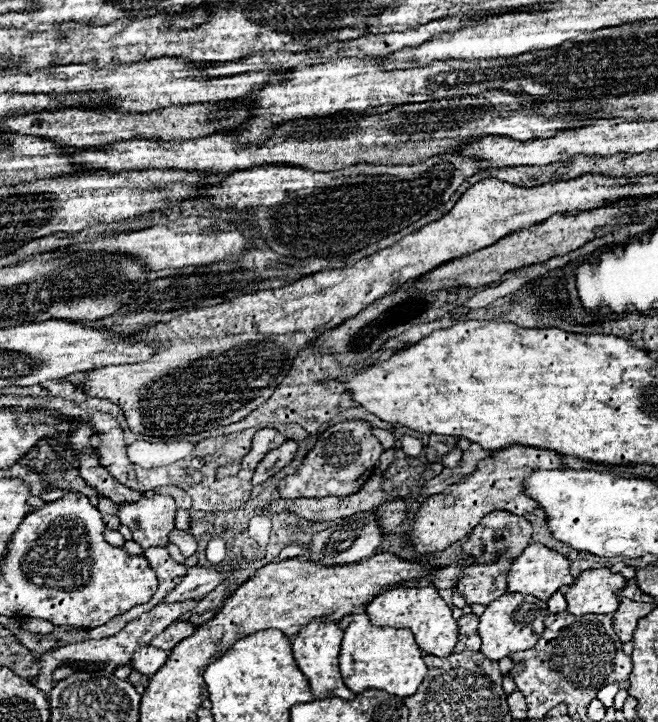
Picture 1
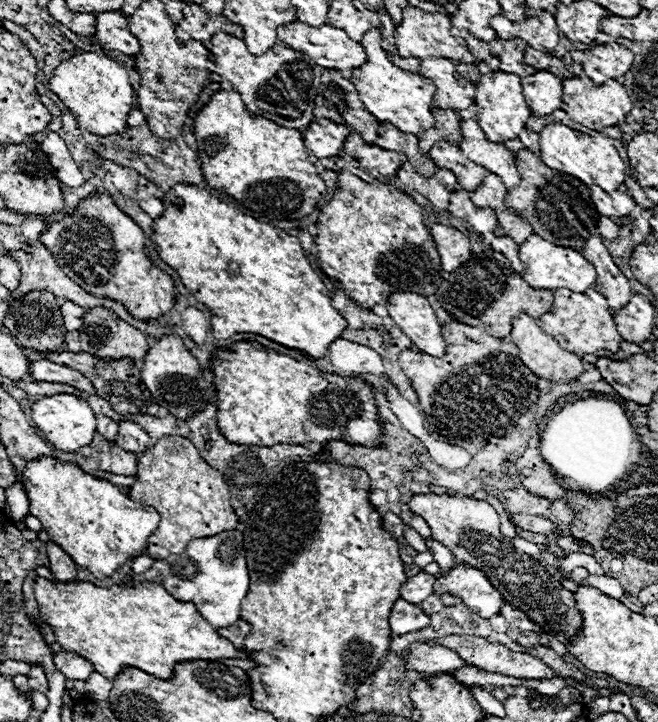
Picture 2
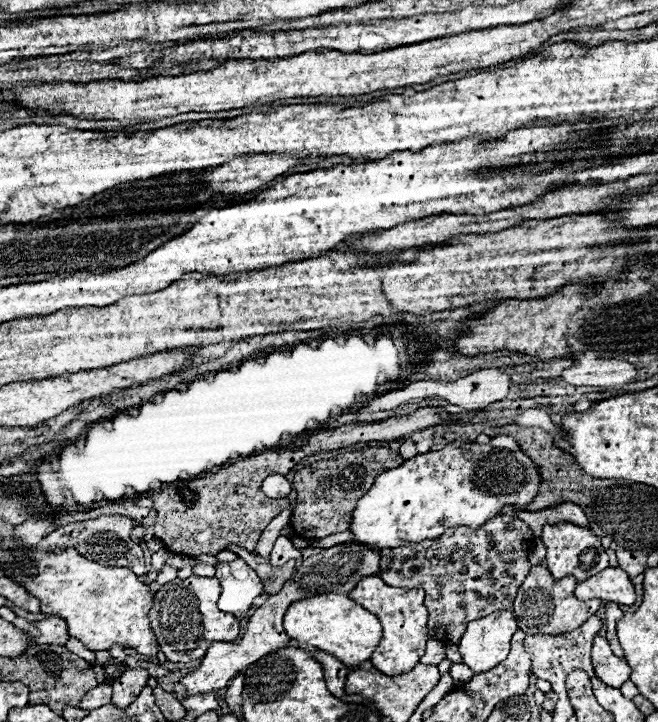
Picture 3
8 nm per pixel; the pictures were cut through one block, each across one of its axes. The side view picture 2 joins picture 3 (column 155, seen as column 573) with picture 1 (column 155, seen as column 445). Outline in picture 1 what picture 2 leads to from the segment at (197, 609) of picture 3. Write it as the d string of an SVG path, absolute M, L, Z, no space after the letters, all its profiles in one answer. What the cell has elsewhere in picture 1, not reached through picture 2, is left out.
M154 494L152 498L140 498L138 502L118 504L116 516L120 524L132 530L132 540L144 550L150 546L166 546L168 532L174 530L176 504L172 496Z

